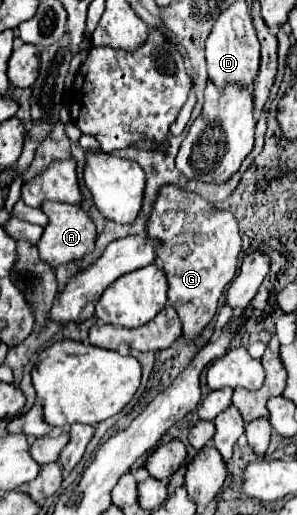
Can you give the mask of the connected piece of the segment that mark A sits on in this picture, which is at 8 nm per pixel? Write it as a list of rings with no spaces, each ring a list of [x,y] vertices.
[[[46,201],[42,205],[42,211],[50,219],[48,227],[44,227],[44,235],[38,241],[40,259],[44,259],[44,263],[48,263],[50,267],[56,269],[58,265],[66,265],[70,261],[82,259],[82,257],[86,257],[88,253],[94,251],[94,245],[96,245],[96,227],[94,227],[92,219],[84,213],[84,209],[80,205]]]

